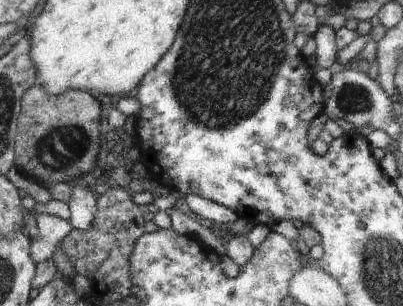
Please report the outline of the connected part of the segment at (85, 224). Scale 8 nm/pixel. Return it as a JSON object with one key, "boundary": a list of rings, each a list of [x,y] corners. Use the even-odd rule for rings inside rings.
{"boundary":[[[84,187],[73,188],[73,199],[69,204],[73,210],[71,223],[79,231],[89,231],[95,226],[99,213],[99,197]]]}

